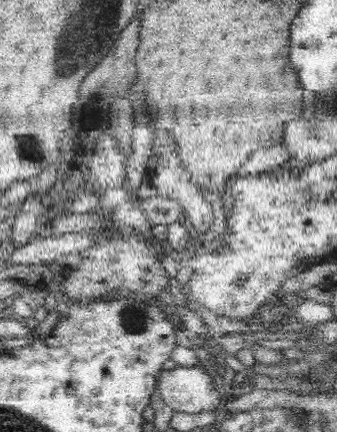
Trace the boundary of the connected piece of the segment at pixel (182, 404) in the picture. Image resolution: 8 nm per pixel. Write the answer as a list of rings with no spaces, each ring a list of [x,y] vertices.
[[[176,366],[158,374],[157,388],[175,412],[198,414],[214,411],[219,406],[219,390],[213,379],[214,374],[203,367]]]

